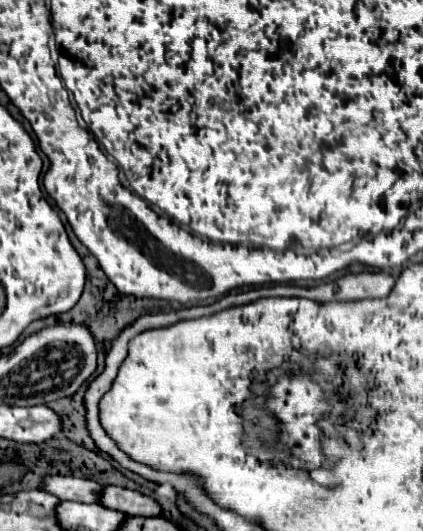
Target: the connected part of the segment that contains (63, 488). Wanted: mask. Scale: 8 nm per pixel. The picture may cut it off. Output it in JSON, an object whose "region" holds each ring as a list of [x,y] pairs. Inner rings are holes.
{"region":[[[46,475],[42,477],[42,491],[52,493],[60,501],[78,501],[78,503],[98,503],[98,495],[102,485],[90,479],[78,477],[62,477],[62,475]]]}

